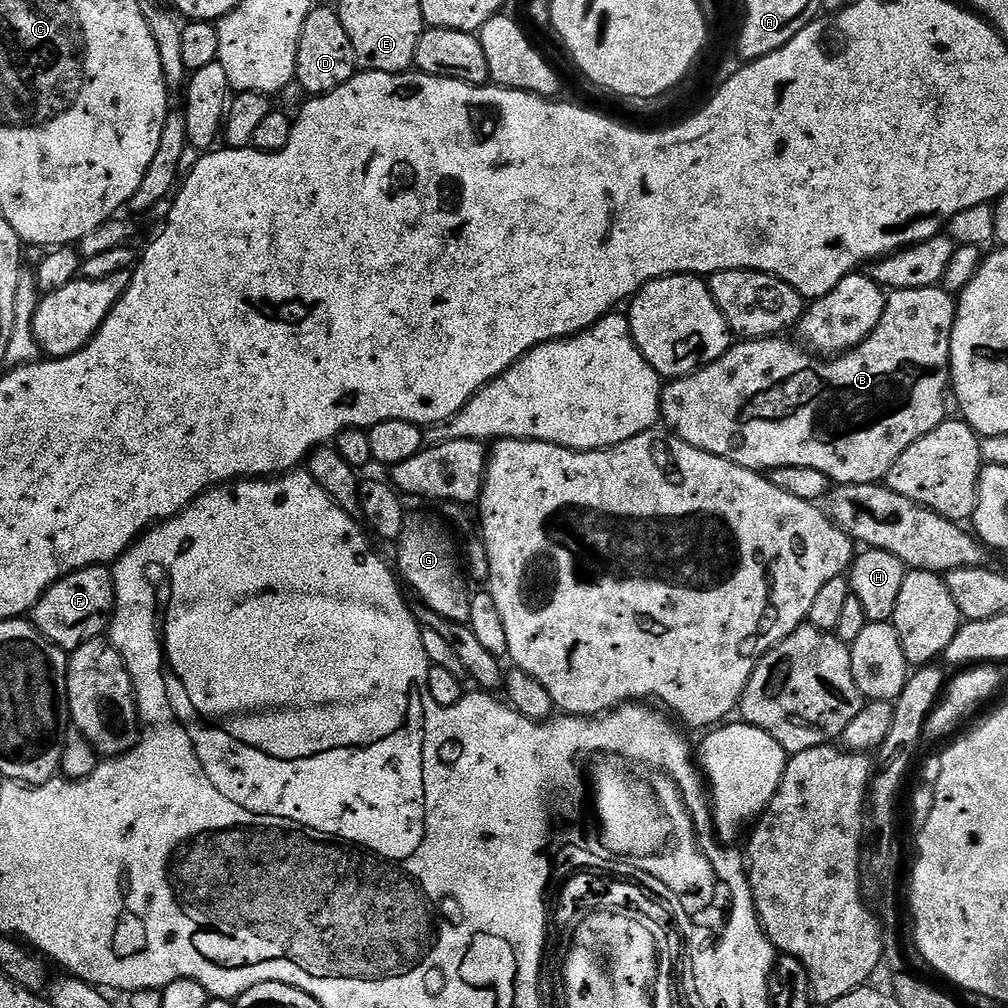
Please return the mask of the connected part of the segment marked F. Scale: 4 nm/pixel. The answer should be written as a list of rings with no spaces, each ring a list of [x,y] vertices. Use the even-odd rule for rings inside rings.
[[[92,564],[51,584],[32,607],[30,622],[46,639],[71,654],[78,646],[101,639],[111,629],[115,612],[116,591],[111,567]]]

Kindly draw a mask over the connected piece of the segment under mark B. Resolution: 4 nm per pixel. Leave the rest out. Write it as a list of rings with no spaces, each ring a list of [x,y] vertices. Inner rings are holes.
[[[943,286],[919,288],[918,290],[895,290],[887,297],[884,313],[878,326],[857,348],[835,358],[821,358],[805,350],[795,339],[765,338],[763,340],[744,340],[729,347],[722,358],[710,362],[706,367],[692,372],[688,376],[677,376],[663,385],[660,394],[661,421],[680,440],[698,450],[706,450],[718,458],[726,458],[743,468],[753,468],[755,472],[767,473],[773,468],[801,468],[810,466],[810,470],[822,470],[833,485],[841,484],[878,484],[887,477],[890,466],[898,462],[906,446],[914,446],[918,438],[930,434],[944,419],[950,404],[950,369],[952,367],[952,331],[956,321],[957,297]]]

